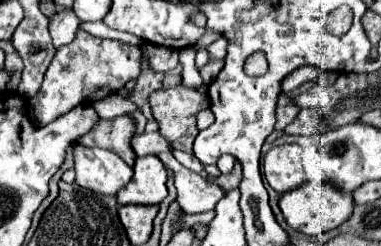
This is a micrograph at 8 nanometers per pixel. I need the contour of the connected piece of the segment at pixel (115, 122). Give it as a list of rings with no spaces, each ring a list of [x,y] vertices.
[[[117,116],[113,120],[101,120],[91,132],[82,136],[78,143],[88,148],[105,148],[105,150],[113,150],[117,156],[123,158],[123,162],[127,166],[133,166],[135,162],[135,152],[131,148],[131,138],[135,134],[135,128],[131,122],[125,120],[133,120],[131,116]]]

